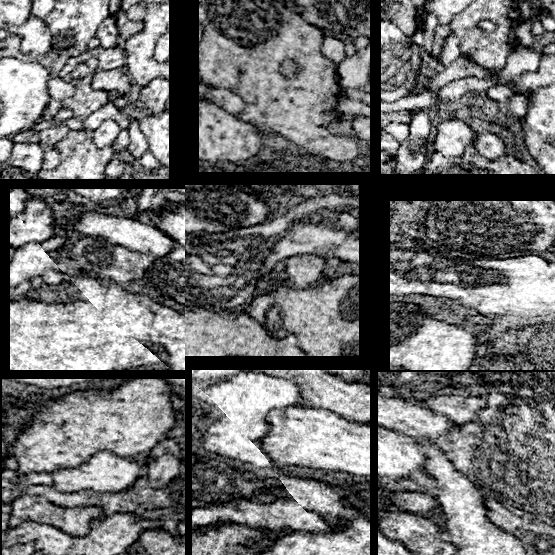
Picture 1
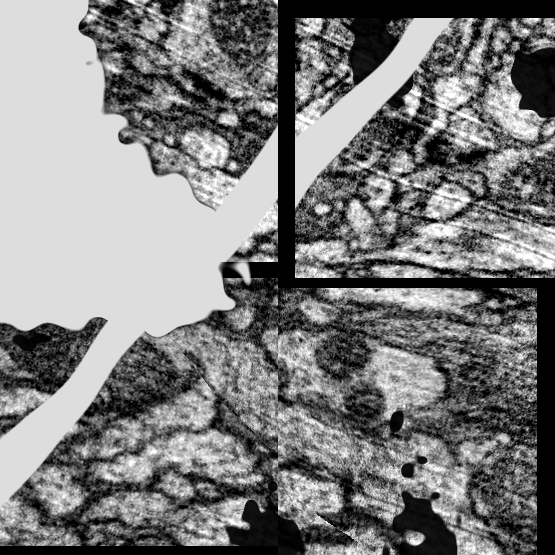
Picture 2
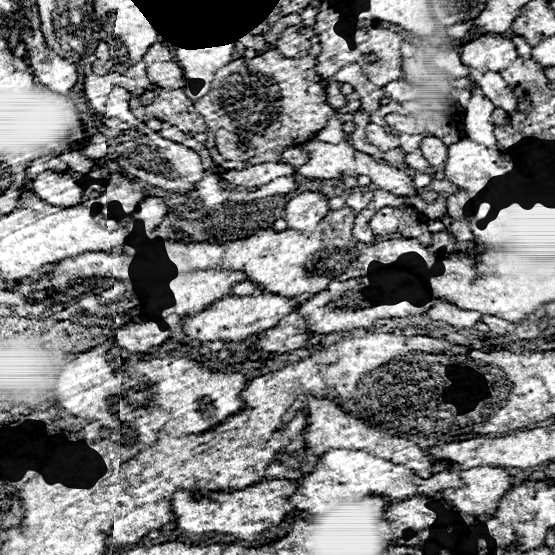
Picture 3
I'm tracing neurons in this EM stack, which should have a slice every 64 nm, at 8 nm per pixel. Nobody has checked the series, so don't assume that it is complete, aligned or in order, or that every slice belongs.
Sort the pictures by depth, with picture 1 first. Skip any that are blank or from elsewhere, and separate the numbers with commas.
1, 2, 3

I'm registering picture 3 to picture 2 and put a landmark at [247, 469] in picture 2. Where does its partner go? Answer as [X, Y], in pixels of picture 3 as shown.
[296, 490]

